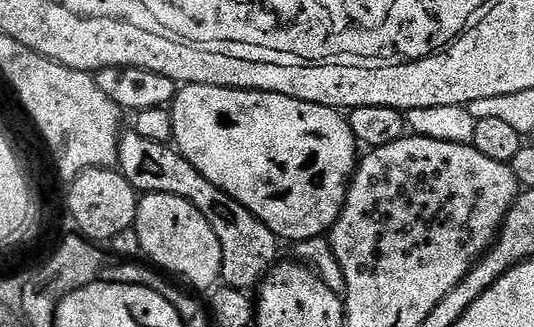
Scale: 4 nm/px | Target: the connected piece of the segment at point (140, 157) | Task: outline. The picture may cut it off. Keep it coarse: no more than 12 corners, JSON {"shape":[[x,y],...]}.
{"shape":[[126,131],[116,168],[139,194],[183,197],[222,248],[222,285],[253,290],[280,238],[177,148]]}

